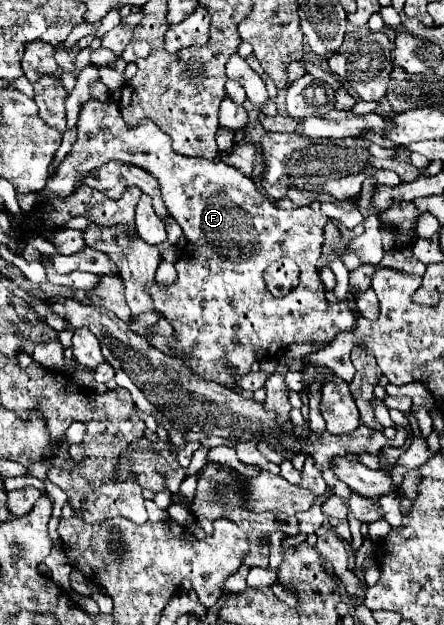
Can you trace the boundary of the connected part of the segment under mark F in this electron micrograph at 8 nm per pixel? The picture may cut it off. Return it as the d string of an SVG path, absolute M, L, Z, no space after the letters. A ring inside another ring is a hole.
M88 100L82 104L78 114L78 140L72 146L72 152L68 158L62 160L62 164L56 170L56 176L50 178L46 190L38 196L34 196L34 202L20 202L20 206L30 212L30 208L46 198L52 196L68 196L68 192L74 192L74 188L80 184L78 176L82 172L90 172L90 168L98 168L98 164L106 164L106 160L122 160L126 164L142 166L150 174L156 176L162 190L162 200L168 206L170 216L182 226L184 236L188 240L188 246L183 248L181 258L175 263L177 271L176 282L170 290L160 290L156 284L150 286L150 294L154 298L154 310L162 312L164 318L172 324L176 332L176 340L170 342L170 346L180 352L188 354L190 360L186 362L196 374L200 374L206 380L226 384L226 362L234 366L240 374L251 371L252 362L260 362L276 357L282 348L288 348L290 344L320 344L328 346L336 334L340 332L354 332L356 328L356 316L354 310L350 310L348 302L328 302L326 300L326 288L316 272L316 262L320 258L320 246L324 242L324 226L328 222L328 216L322 212L314 212L310 206L300 206L292 210L284 210L274 206L272 200L268 200L262 190L252 182L252 178L244 176L238 168L228 166L220 160L206 160L206 158L188 158L180 156L172 150L172 140L166 132L162 132L158 126L154 126L148 118L144 118L138 126L128 126L122 120L120 108L114 100ZM288 236L306 236L306 270L300 268L300 284L298 288L290 290L286 296L276 298L270 296L270 292L264 286L264 270L270 262L282 258L282 256L300 256L298 248L292 248L292 240Z

